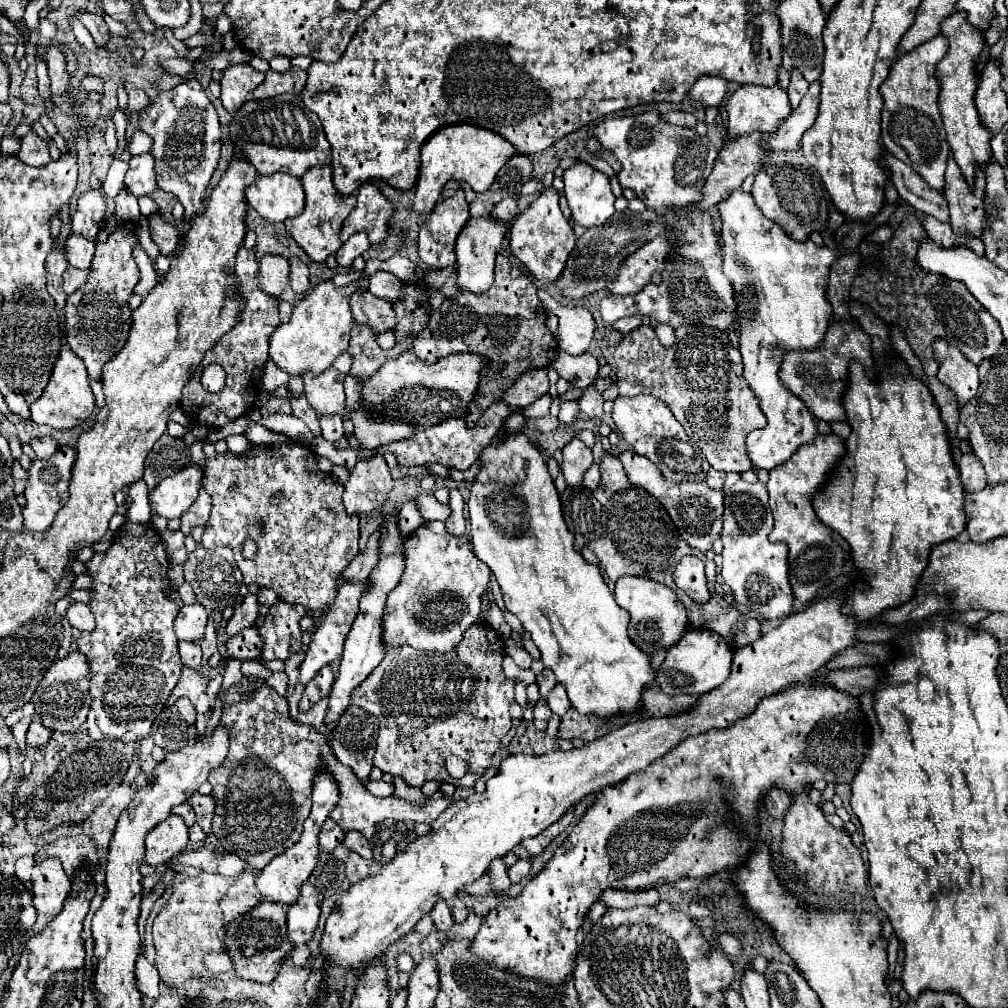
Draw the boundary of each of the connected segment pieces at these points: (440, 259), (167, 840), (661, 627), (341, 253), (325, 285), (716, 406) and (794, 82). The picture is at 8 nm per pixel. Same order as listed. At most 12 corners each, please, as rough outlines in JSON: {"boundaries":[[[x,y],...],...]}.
{"boundaries":[[[464,192],[444,198],[420,228],[430,268],[456,264],[456,234],[470,218]],[[168,816],[146,836],[144,864],[158,866],[188,844],[182,816]],[[640,576],[616,580],[630,640],[648,656],[688,632],[684,604]],[[354,234],[336,252],[340,266],[350,266],[354,258],[370,248],[364,234]],[[326,280],[270,334],[270,360],[318,376],[348,348],[344,288]],[[726,332],[616,346],[618,394],[662,400],[714,470],[754,468],[766,420]],[[798,68],[790,70],[790,106],[796,108],[808,92]]]}

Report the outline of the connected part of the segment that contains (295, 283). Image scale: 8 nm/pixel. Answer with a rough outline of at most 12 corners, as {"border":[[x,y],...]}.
{"border":[[290,258],[290,286],[298,294],[308,290],[308,266]]}

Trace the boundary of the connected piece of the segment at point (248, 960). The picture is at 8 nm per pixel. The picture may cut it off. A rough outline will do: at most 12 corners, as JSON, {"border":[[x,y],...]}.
{"border":[[258,902],[228,922],[238,978],[272,982],[292,952],[284,906]]}

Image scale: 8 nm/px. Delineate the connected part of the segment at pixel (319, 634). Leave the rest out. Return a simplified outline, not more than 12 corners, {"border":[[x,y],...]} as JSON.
{"border":[[342,582],[298,674],[308,684],[342,656],[368,582]]}

